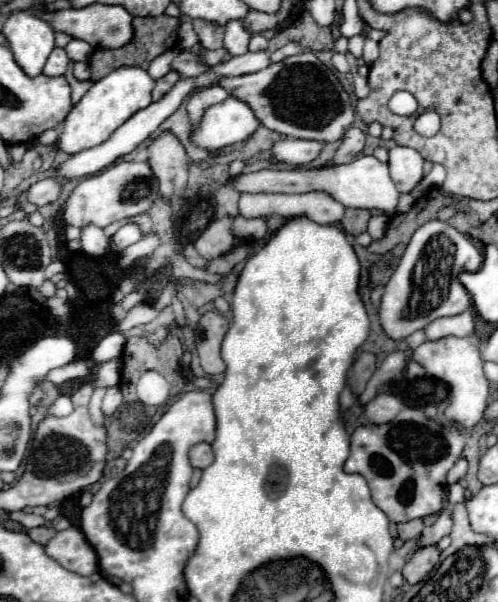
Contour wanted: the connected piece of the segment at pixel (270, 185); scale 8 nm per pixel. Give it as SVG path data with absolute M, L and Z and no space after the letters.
M364 155L354 159L346 165L326 165L318 169L290 169L290 171L258 171L258 173L244 173L234 181L234 187L242 193L310 193L310 191L324 191L344 207L352 209L380 209L380 211L394 211L398 205L398 189L392 185L388 175L388 165L378 161L372 155Z

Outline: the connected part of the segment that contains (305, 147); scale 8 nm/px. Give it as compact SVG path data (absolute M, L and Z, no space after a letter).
M282 139L278 143L274 143L272 147L272 155L292 167L298 165L308 165L312 163L322 151L322 143L320 141L306 141L306 139Z

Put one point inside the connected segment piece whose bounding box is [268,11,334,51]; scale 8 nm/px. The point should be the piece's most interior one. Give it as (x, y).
(306, 31)

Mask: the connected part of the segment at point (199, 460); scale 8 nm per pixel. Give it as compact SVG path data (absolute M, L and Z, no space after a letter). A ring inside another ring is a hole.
M200 443L200 445L194 445L190 449L190 461L194 467L200 467L200 469L206 469L212 461L214 461L214 451L212 451L212 445L210 443Z

